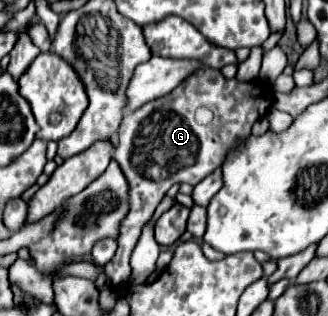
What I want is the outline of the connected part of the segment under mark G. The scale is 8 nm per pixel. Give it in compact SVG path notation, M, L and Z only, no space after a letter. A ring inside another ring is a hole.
M200 66L170 94L156 98L154 102L146 102L146 106L140 106L132 114L124 116L118 130L120 142L116 146L114 160L128 182L130 210L120 222L118 250L104 266L114 290L122 290L128 284L132 272L130 254L142 234L144 224L152 218L166 190L180 182L196 186L202 178L218 168L222 154L226 154L226 150L230 150L238 138L250 136L252 124L272 106L274 96L272 90L266 88L272 86L264 80L228 80L220 70Z

